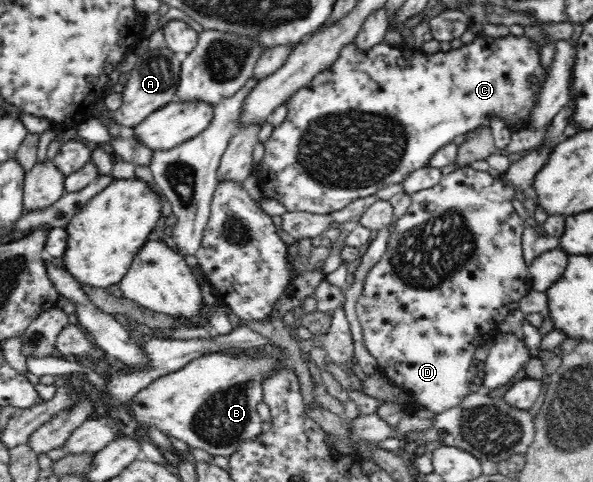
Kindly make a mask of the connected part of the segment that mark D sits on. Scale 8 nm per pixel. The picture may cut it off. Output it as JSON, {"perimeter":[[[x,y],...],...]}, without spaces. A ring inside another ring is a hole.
{"perimeter":[[[469,165],[445,174],[439,185],[416,191],[412,195],[411,205],[397,221],[387,240],[386,252],[373,267],[368,269],[356,303],[357,319],[362,327],[365,347],[377,360],[378,371],[382,372],[383,377],[387,377],[391,383],[404,389],[419,409],[435,414],[443,413],[447,409],[457,407],[470,394],[470,382],[467,377],[469,377],[469,367],[473,365],[475,349],[479,349],[489,339],[495,339],[500,334],[499,325],[507,319],[507,315],[511,311],[519,309],[519,301],[532,290],[532,283],[529,279],[522,250],[522,236],[526,227],[524,226],[524,219],[519,217],[511,206],[512,197],[513,188],[505,186],[501,182],[500,176],[492,178],[488,172],[477,171]]]}

